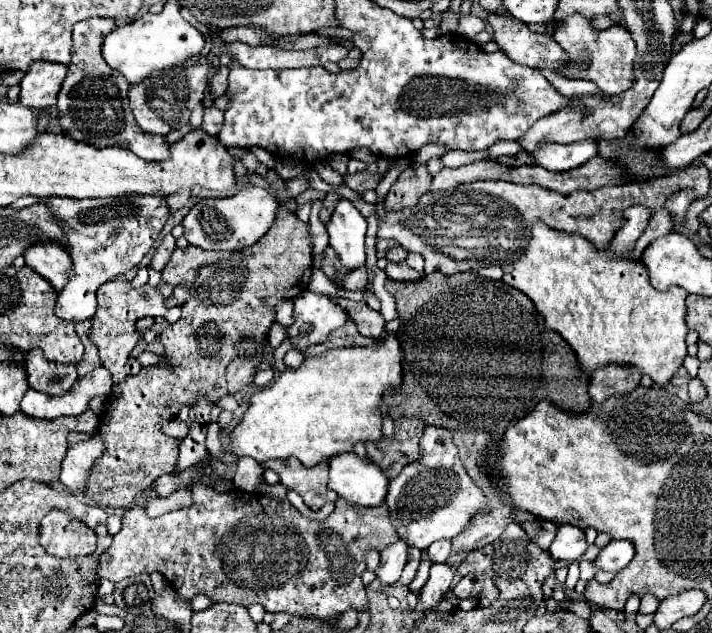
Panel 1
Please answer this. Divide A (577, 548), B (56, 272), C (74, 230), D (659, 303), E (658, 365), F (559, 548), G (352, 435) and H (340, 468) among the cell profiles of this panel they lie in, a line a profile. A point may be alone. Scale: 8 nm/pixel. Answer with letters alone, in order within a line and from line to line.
A F
B
C
D E
G
H

